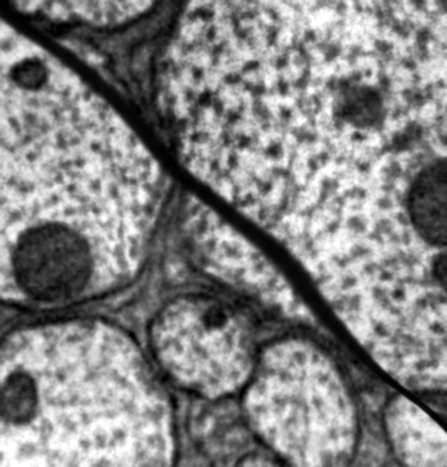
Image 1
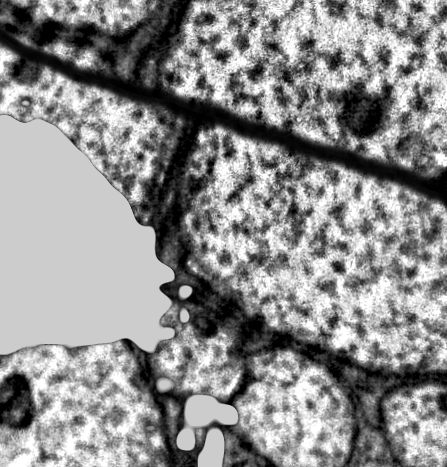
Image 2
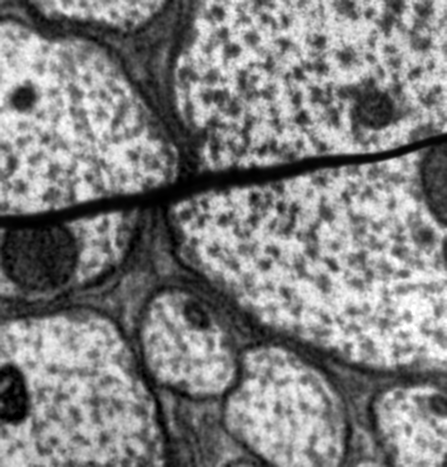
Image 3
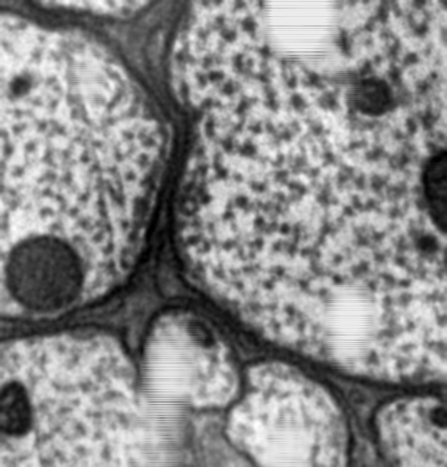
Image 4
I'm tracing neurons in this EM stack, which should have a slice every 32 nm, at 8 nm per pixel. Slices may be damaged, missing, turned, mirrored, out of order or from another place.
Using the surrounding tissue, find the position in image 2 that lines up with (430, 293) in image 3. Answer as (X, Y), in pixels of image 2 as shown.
(436, 293)

